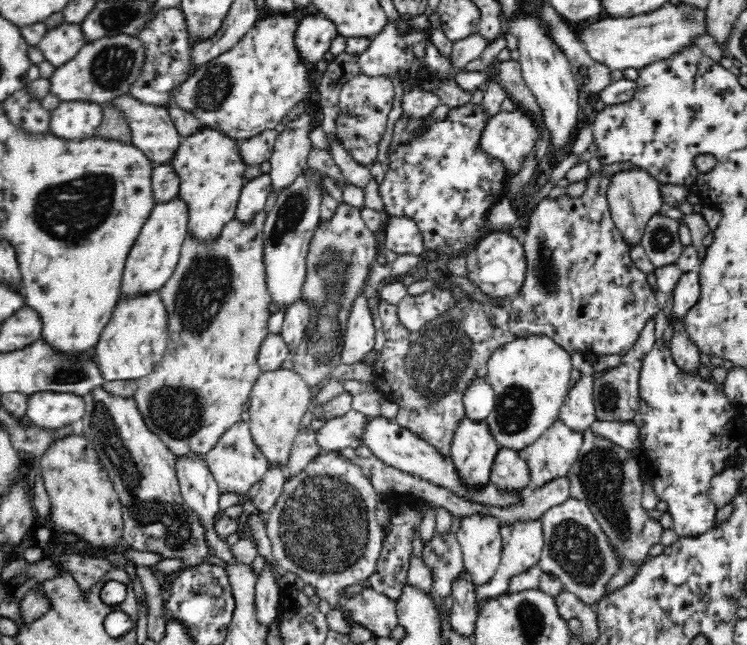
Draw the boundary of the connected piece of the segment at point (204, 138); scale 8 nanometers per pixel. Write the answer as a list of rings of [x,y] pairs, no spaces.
[[[203,126],[183,139],[170,164],[180,175],[178,196],[188,203],[189,232],[200,239],[219,235],[222,227],[235,217],[242,188],[245,187],[246,161],[241,153],[241,141],[220,129]]]

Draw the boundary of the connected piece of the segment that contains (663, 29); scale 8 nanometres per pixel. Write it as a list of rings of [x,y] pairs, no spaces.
[[[667,1],[652,12],[644,12],[638,16],[600,20],[584,29],[579,38],[589,56],[610,69],[642,70],[654,62],[667,60],[696,46],[697,40],[707,35],[710,32],[706,9],[697,8],[685,1],[680,4]]]

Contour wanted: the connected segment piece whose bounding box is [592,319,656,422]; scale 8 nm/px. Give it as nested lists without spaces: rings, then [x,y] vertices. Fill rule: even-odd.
[[[655,319],[648,320],[640,336],[636,339],[634,346],[623,354],[618,366],[607,368],[602,372],[595,371],[593,382],[593,395],[595,402],[595,413],[600,420],[610,421],[632,421],[636,410],[640,406],[639,376],[646,353],[653,347],[656,340]]]

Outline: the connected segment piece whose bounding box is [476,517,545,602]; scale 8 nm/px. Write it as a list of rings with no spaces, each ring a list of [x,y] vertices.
[[[540,517],[528,520],[510,521],[510,524],[501,526],[503,537],[503,551],[501,552],[501,561],[494,573],[484,584],[477,586],[476,601],[489,601],[490,599],[502,596],[508,590],[510,577],[524,572],[527,568],[534,566],[540,560],[541,552],[545,546],[545,537],[543,522]]]

